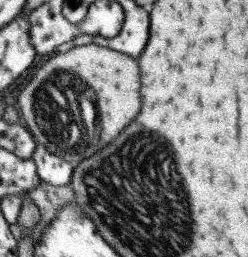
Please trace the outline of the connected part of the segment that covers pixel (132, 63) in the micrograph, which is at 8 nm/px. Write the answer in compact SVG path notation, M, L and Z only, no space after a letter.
M94 43L54 55L17 96L20 120L38 146L72 166L106 147L140 111L136 58Z

